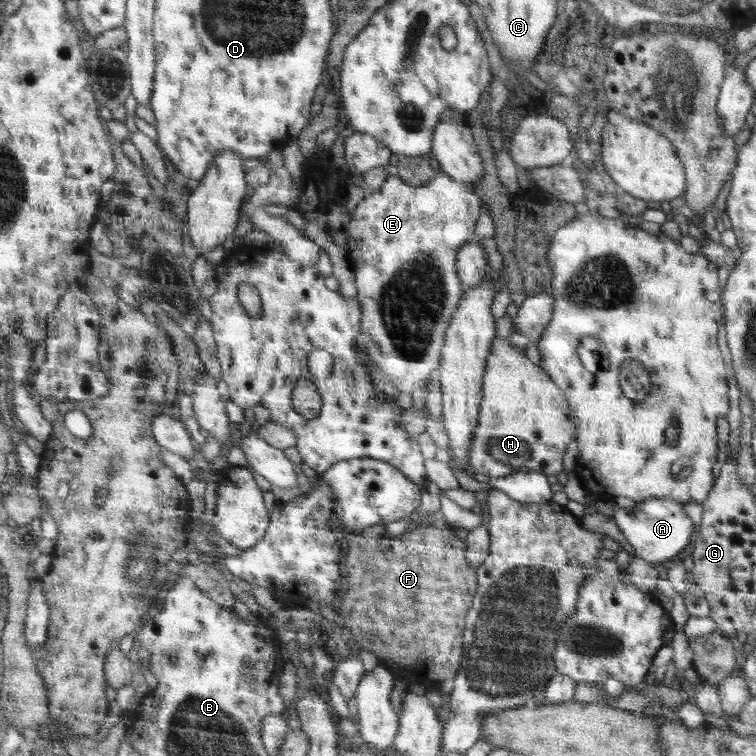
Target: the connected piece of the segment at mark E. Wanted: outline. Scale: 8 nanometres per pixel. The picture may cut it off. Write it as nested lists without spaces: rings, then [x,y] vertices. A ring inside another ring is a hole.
[[[442,172],[418,187],[390,176],[376,192],[359,202],[344,230],[348,239],[347,254],[355,266],[355,298],[361,302],[363,315],[356,345],[368,357],[366,361],[377,392],[387,400],[396,399],[399,391],[413,393],[424,389],[440,367],[448,328],[465,295],[458,275],[457,256],[466,242],[474,241],[474,224],[480,215],[479,194],[473,187]]]

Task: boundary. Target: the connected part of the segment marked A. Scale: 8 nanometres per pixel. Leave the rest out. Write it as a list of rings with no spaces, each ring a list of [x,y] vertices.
[[[647,499],[636,503],[632,512],[615,506],[614,516],[620,532],[626,536],[634,554],[648,562],[664,562],[678,556],[694,532],[692,517],[685,512],[685,502],[671,499]]]

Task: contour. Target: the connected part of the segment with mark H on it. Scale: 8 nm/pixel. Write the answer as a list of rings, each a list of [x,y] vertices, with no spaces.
[[[510,339],[493,340],[488,366],[482,381],[482,400],[470,463],[474,472],[492,478],[538,471],[562,476],[562,454],[577,438],[578,420],[572,414],[568,397],[541,366],[527,359],[524,350],[515,349]]]

